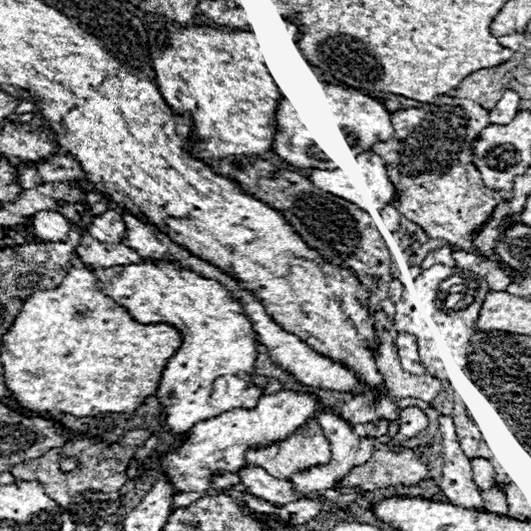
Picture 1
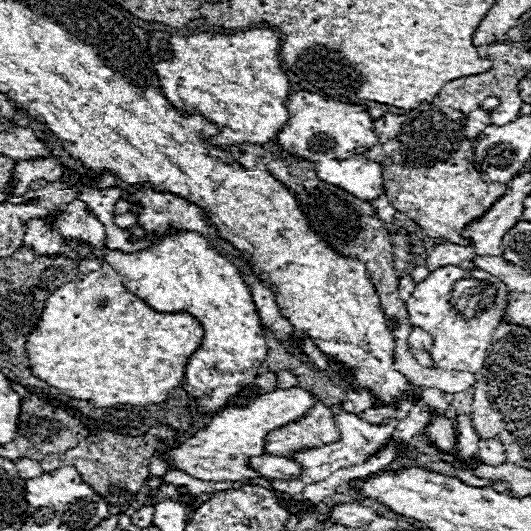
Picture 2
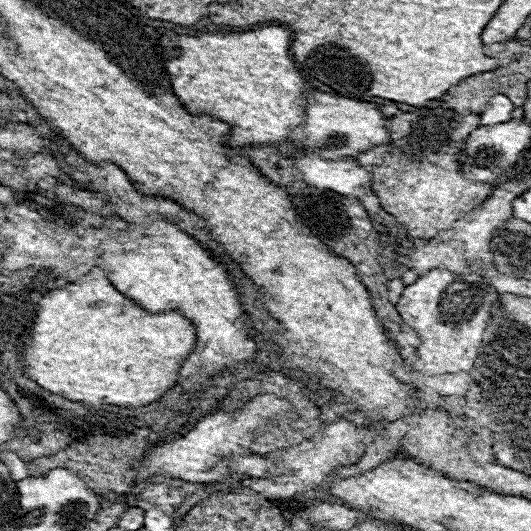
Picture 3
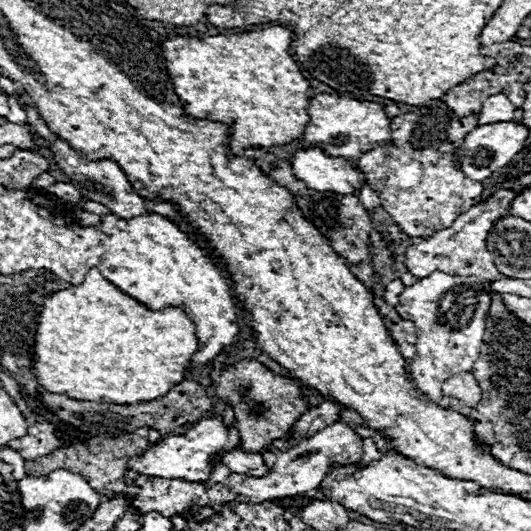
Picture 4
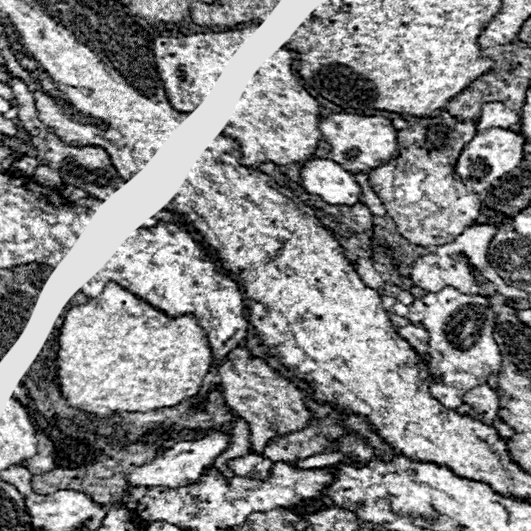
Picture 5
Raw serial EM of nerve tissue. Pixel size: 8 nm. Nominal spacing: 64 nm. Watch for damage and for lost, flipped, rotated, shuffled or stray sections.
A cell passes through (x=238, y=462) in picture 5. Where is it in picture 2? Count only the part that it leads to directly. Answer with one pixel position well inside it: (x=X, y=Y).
(x=271, y=467)

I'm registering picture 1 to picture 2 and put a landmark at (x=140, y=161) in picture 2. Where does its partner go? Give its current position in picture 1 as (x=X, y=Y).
(x=131, y=169)

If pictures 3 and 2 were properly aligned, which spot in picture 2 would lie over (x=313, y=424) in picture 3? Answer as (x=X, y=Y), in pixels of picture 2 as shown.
(x=322, y=422)

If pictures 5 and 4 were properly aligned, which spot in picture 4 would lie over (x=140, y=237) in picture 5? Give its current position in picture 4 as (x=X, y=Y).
(x=124, y=226)

